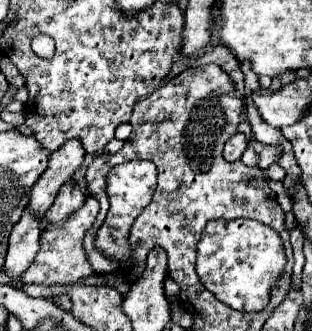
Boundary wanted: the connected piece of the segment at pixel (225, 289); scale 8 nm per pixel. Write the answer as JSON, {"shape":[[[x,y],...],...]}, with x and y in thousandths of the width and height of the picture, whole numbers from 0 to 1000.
{"shape":[[[808,662],[679,668],[635,734],[635,837],[712,915],[763,940],[840,940],[865,915],[872,867],[910,825],[904,722],[846,674]]]}

